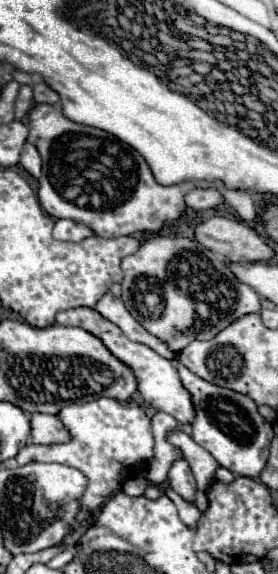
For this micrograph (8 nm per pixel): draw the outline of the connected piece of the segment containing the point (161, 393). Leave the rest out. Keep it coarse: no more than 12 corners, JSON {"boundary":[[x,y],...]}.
{"boundary":[[95,309],[55,321],[97,335],[133,371],[147,405],[191,423],[191,395],[173,361],[127,339]]}

